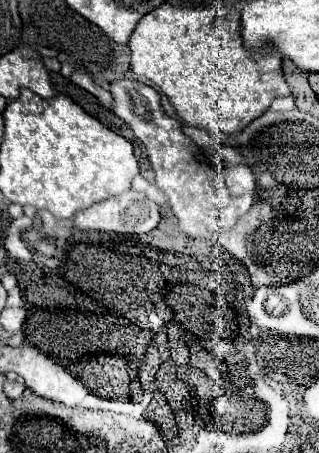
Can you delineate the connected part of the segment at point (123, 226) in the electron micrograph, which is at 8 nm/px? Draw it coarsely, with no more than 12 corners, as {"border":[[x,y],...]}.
{"border":[[126,192],[74,216],[80,230],[148,234],[160,206]]}

